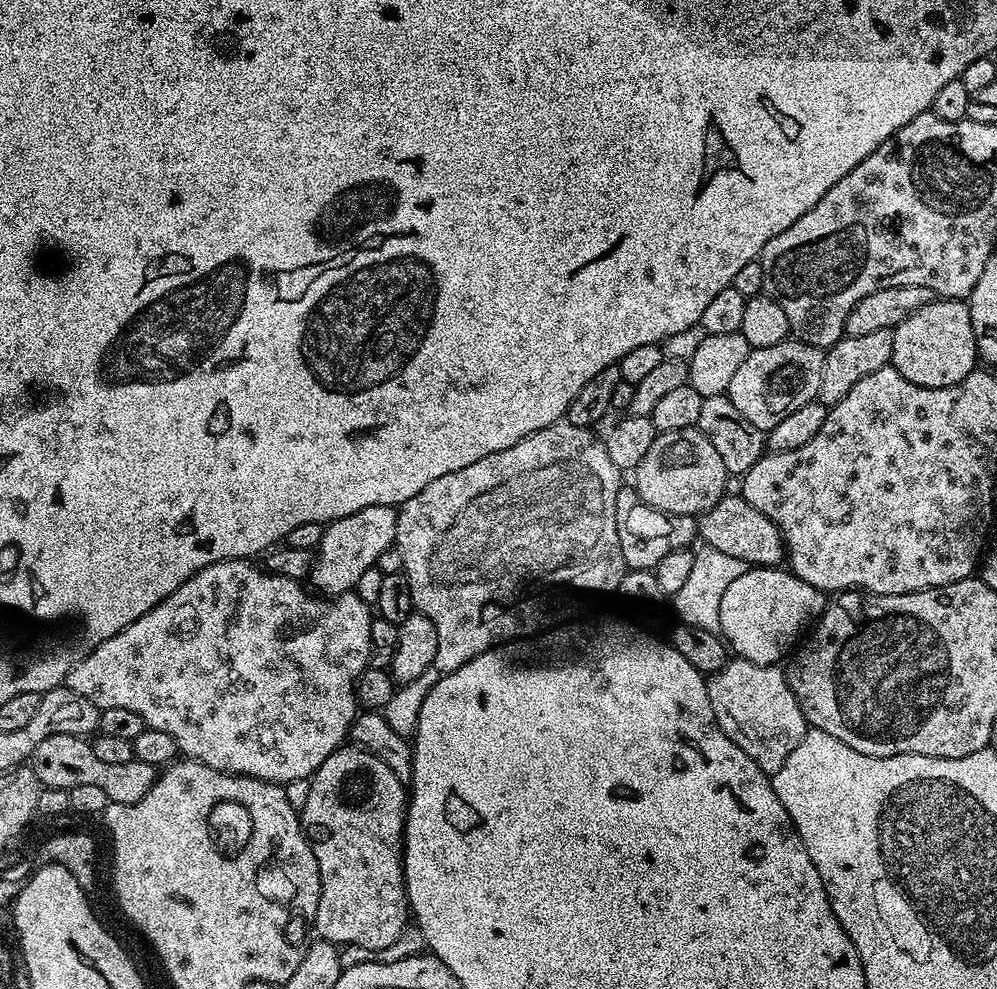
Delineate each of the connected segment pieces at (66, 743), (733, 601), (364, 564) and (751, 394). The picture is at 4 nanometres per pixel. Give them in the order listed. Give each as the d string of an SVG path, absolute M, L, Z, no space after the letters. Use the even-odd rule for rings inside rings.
M54 734L46 738L46 742L38 742L34 750L30 767L38 774L41 785L45 788L63 788L74 786L98 786L113 804L133 804L154 786L158 769L146 762L138 762L133 758L130 762L107 763L94 755L91 743L85 737L70 734Z
M752 566L742 574L742 578L734 578L726 594L722 594L719 633L724 637L729 649L739 659L749 660L755 664L779 665L793 651L794 645L805 635L809 625L823 614L825 607L825 593L810 586L810 582L802 582L802 578L798 578L791 570L785 570L780 566L775 568Z
M366 506L366 510L358 510L358 514L346 514L346 518L331 521L324 529L319 548L314 552L311 587L320 594L353 591L362 573L377 567L383 552L395 545L396 513L397 509L393 506Z
M795 338L778 342L778 346L753 348L746 362L742 362L734 374L726 394L749 422L754 422L754 426L767 434L782 422L782 418L794 414L798 406L806 406L819 397L823 365L824 352L821 349Z

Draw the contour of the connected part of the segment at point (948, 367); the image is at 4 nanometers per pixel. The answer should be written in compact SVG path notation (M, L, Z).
M934 298L922 310L914 310L906 322L902 322L892 329L894 334L894 354L891 367L902 374L910 382L927 388L945 388L962 382L978 364L976 351L976 339L974 338L974 326L970 322L970 310L964 300L950 300L947 298Z

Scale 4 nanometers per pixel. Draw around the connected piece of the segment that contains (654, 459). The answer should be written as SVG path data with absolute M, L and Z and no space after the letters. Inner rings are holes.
M697 427L686 430L670 430L669 432L657 432L654 442L650 442L650 450L642 462L634 469L634 487L643 504L654 506L654 510L662 510L671 516L694 516L699 517L701 512L710 510L726 495L724 488L730 483L730 477L726 466L722 466L722 457L710 446L710 438L706 438Z

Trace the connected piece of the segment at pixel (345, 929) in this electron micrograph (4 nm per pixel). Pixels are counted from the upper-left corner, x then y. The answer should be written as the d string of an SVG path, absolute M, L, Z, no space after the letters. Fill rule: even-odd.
M341 746L312 773L308 785L310 794L306 794L306 806L299 813L320 871L315 935L337 946L353 944L366 946L366 950L382 950L410 924L408 895L404 889L406 784L374 753L359 746Z

